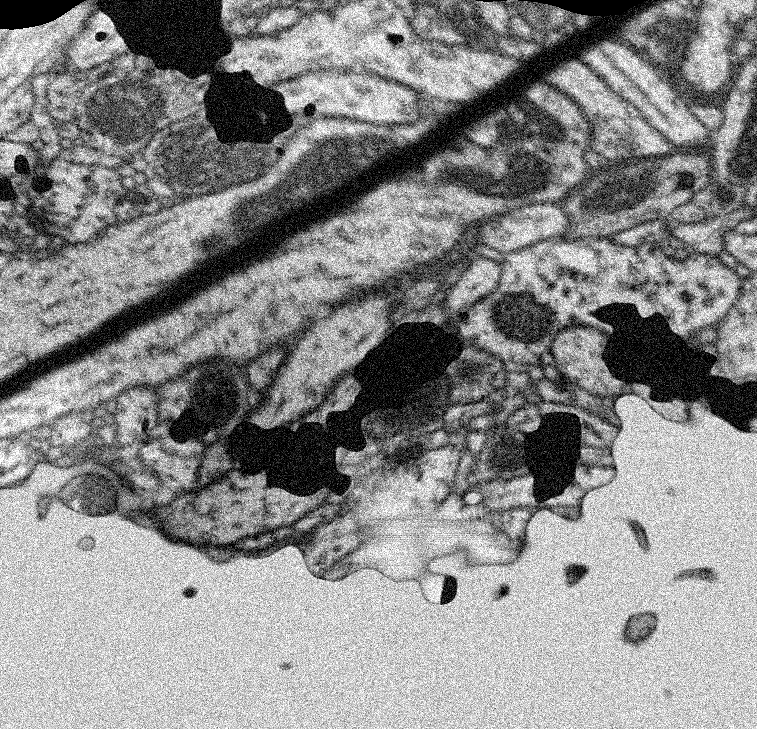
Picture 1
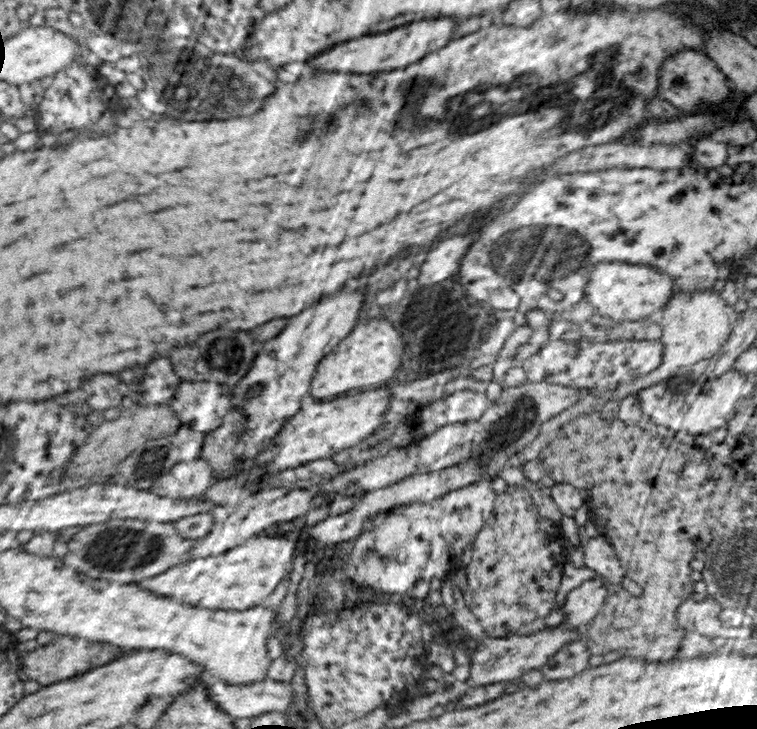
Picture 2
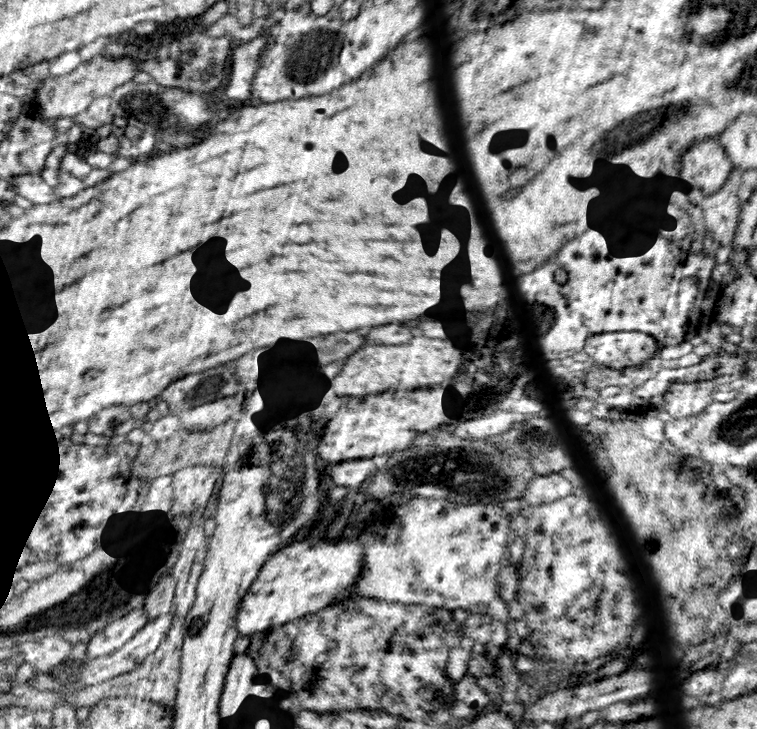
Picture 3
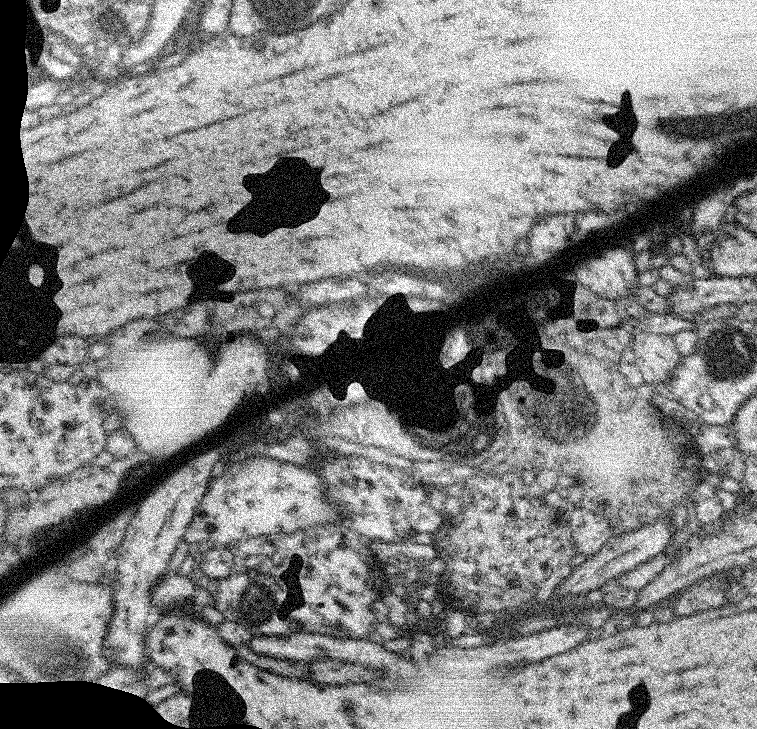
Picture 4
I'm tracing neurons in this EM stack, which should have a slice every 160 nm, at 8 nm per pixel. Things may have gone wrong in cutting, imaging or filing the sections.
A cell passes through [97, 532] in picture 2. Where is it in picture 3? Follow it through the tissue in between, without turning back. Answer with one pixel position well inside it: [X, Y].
[116, 634]

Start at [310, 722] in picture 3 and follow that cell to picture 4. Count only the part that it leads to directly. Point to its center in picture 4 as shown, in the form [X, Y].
[370, 655]

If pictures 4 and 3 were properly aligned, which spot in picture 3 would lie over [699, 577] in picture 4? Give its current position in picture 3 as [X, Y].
[734, 656]

